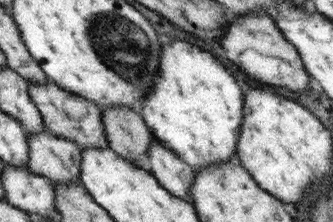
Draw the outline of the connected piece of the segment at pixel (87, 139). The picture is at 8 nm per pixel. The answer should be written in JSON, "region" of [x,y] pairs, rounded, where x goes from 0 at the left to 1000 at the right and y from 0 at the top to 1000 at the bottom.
{"region":[[[165,365],[120,378],[96,369],[93,423],[102,459],[111,459],[117,491],[135,532],[138,568],[162,604],[180,604],[186,622],[204,622],[258,667],[321,667],[333,640],[321,599],[312,541],[312,500],[297,468],[252,441],[237,423],[192,405]]]}

